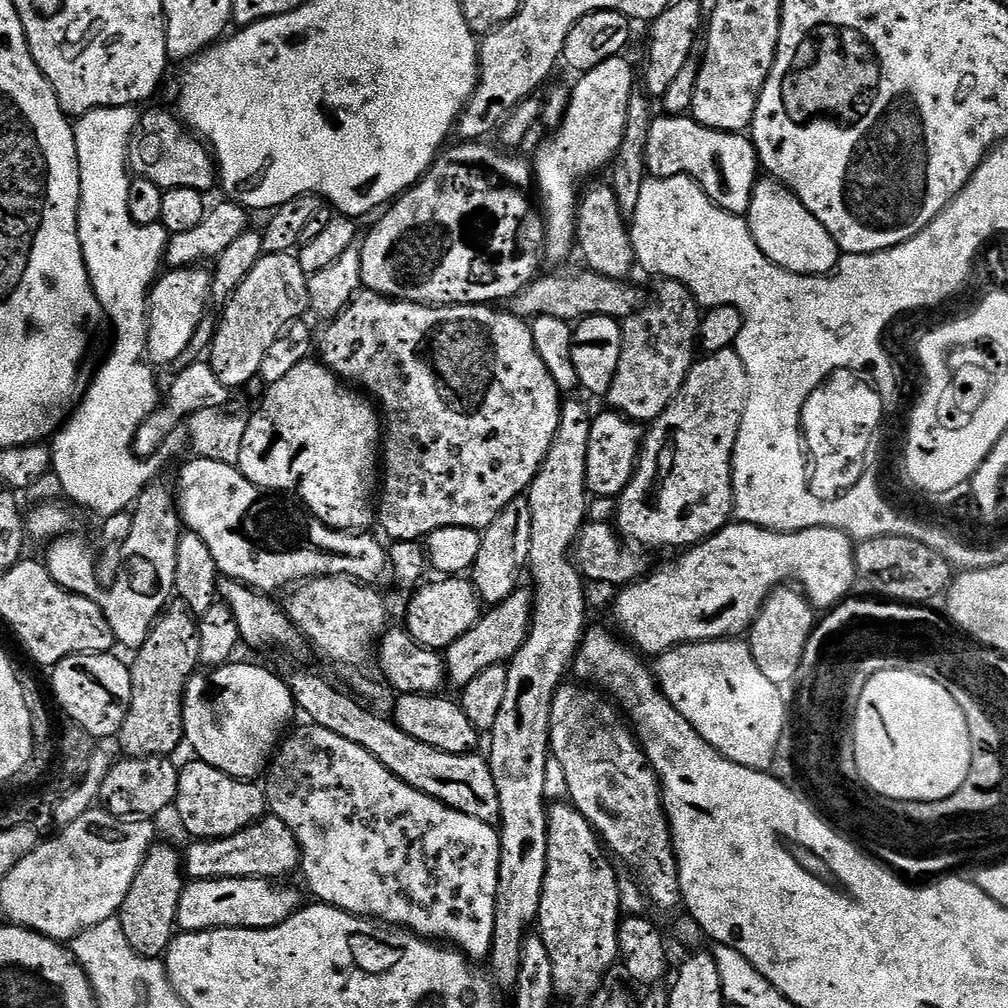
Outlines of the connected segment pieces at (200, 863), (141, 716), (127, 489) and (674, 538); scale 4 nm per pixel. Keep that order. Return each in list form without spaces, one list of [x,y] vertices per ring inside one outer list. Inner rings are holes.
[[[271,814],[244,828],[238,834],[230,834],[217,840],[196,840],[186,850],[186,872],[192,880],[221,880],[222,878],[258,878],[259,880],[283,881],[302,864],[300,843],[296,835]]]
[[[183,602],[169,603],[135,656],[136,661],[130,664],[132,701],[126,722],[120,727],[118,741],[132,758],[171,757],[172,751],[185,743],[184,692],[188,681],[201,667],[200,626],[192,609]]]
[[[132,106],[126,108],[99,108],[98,110],[88,112],[86,115],[79,117],[79,119],[75,121],[74,127],[76,130],[76,149],[78,150],[78,160],[80,162],[80,241],[82,242],[82,252],[84,254],[84,261],[88,267],[88,276],[92,279],[92,286],[96,290],[98,302],[103,307],[105,317],[109,320],[109,322],[111,320],[114,324],[114,344],[110,350],[106,364],[99,370],[93,382],[91,379],[91,382],[87,385],[83,399],[76,406],[68,420],[65,421],[65,424],[51,439],[50,447],[52,450],[53,471],[43,476],[42,479],[33,481],[32,486],[27,489],[26,496],[29,496],[32,500],[31,503],[34,504],[49,503],[59,499],[59,495],[63,490],[63,492],[78,505],[88,510],[92,510],[96,514],[104,516],[103,518],[111,518],[114,514],[127,511],[130,507],[133,507],[139,500],[141,493],[144,492],[144,489],[146,489],[149,483],[153,481],[152,479],[155,479],[159,473],[163,471],[164,466],[170,460],[178,457],[185,448],[187,450],[190,439],[188,432],[182,428],[176,429],[168,434],[166,441],[163,442],[162,446],[160,446],[152,456],[152,468],[148,468],[143,459],[138,457],[134,452],[134,440],[141,424],[145,422],[146,419],[149,418],[149,414],[158,407],[158,396],[156,400],[156,384],[154,382],[154,374],[152,372],[154,370],[147,361],[144,361],[148,340],[147,299],[154,281],[157,279],[158,273],[161,271],[161,269],[159,270],[160,264],[162,268],[162,265],[165,263],[168,242],[170,239],[169,231],[161,223],[135,224],[135,222],[132,221],[132,215],[130,214],[130,206],[128,205],[128,186],[130,183],[128,150],[132,136],[137,133],[137,109]]]
[[[735,347],[703,358],[705,360],[700,358],[693,363],[672,405],[651,421],[640,449],[640,459],[636,461],[636,473],[618,497],[614,520],[619,531],[633,545],[645,549],[672,547],[684,550],[708,539],[733,519],[732,455],[748,401],[748,375]]]

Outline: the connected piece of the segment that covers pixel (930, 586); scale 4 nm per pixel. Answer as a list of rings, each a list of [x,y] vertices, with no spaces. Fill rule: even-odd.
[[[875,536],[861,540],[855,545],[856,575],[870,587],[881,592],[889,601],[902,599],[904,602],[923,599],[933,593],[947,593],[954,579],[954,570],[940,553],[936,553],[922,542],[908,537]]]

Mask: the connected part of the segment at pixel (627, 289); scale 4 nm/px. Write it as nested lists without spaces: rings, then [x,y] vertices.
[[[587,270],[572,272],[569,276],[544,275],[537,275],[525,288],[511,296],[506,304],[507,311],[521,318],[552,315],[569,322],[579,322],[585,316],[611,316],[614,320],[623,321],[638,308],[636,292],[624,280],[611,280]]]

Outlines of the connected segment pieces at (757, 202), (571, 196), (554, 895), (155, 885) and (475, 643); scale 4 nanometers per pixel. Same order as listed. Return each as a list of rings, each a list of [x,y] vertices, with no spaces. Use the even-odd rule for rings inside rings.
[[[757,179],[746,219],[758,250],[762,250],[762,254],[766,254],[766,258],[779,268],[799,276],[826,276],[835,269],[838,249],[834,238],[826,226],[822,226],[806,206],[802,206],[792,190],[775,179]]]
[[[623,55],[612,56],[606,62],[602,62],[598,66],[594,66],[588,72],[583,73],[579,77],[580,80],[576,84],[576,89],[573,87],[571,89],[570,95],[568,97],[568,111],[564,114],[564,119],[560,121],[558,127],[555,129],[556,132],[553,134],[549,140],[544,140],[540,144],[540,149],[536,152],[536,164],[534,160],[534,184],[535,187],[540,187],[540,200],[544,203],[544,220],[542,216],[543,224],[543,239],[546,241],[546,256],[552,260],[564,260],[567,258],[571,252],[574,252],[574,245],[576,244],[576,217],[578,215],[578,193],[581,191],[580,183],[583,182],[587,176],[592,176],[595,174],[599,168],[607,169],[609,165],[613,163],[616,159],[617,152],[620,151],[622,146],[622,138],[624,137],[624,131],[626,130],[626,118],[628,117],[628,107],[630,106],[630,98],[634,95],[634,88],[632,88],[632,68],[630,65],[624,61],[625,57]]]
[[[563,803],[548,808],[546,874],[538,934],[552,963],[555,995],[588,996],[620,956],[621,877],[612,869],[613,861],[592,823],[571,803]]]
[[[160,842],[149,850],[143,866],[135,876],[134,885],[118,913],[123,933],[130,946],[148,959],[163,957],[171,947],[176,934],[177,908],[184,892],[184,858],[175,845]]]
[[[517,590],[510,594],[502,603],[489,607],[481,615],[480,621],[458,642],[454,642],[446,650],[446,676],[457,686],[463,686],[474,682],[482,670],[490,670],[495,664],[507,665],[512,657],[516,655],[528,637],[528,629],[532,627],[532,609],[534,607],[534,596],[531,591],[523,592]]]

